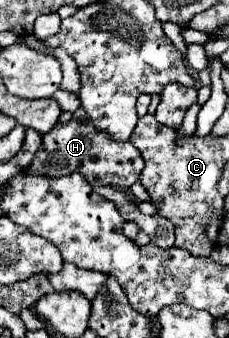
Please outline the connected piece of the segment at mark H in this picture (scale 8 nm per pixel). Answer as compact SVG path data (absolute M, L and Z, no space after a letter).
M79 108L73 114L69 124L55 126L51 132L43 134L41 150L33 158L27 172L45 174L51 178L59 178L59 176L67 176L71 172L79 172L87 178L87 182L93 188L103 186L103 184L107 184L107 186L111 184L115 188L127 190L139 180L141 170L143 170L143 158L141 158L139 150L135 146L131 146L129 142L117 144L109 136L105 136L103 132L97 132L93 128L93 124L87 120L87 114Z

